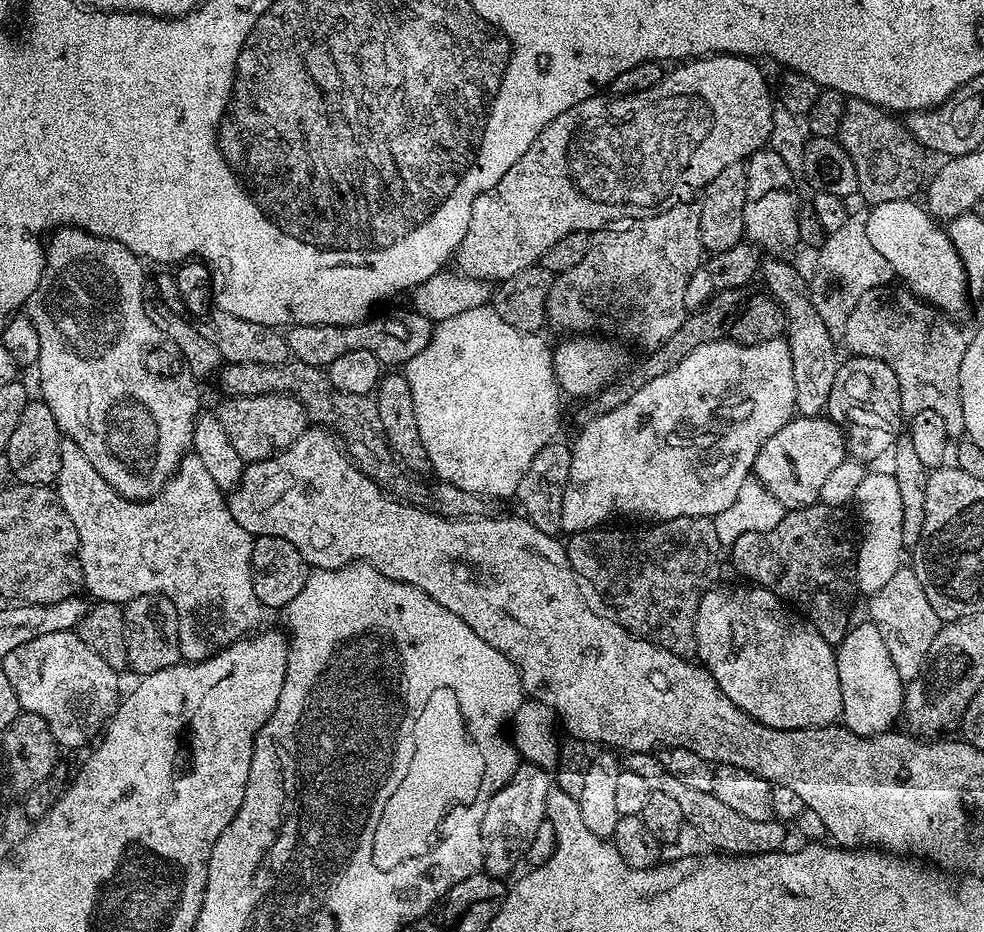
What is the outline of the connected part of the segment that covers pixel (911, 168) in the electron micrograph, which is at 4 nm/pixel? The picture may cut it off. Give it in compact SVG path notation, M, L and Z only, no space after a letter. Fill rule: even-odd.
M855 98L845 99L838 141L854 161L859 195L872 200L873 205L913 199L917 195L915 192L925 187L925 149L895 115L877 104Z

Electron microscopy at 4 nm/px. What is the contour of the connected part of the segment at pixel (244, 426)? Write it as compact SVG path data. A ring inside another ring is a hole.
M283 392L261 396L233 396L221 401L218 415L222 430L226 430L226 438L230 438L234 450L238 450L245 462L268 460L277 452L283 452L310 426L302 402Z

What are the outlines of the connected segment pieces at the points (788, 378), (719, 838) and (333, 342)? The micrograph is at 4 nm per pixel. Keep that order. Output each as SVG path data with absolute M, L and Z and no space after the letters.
M731 338L706 342L691 350L682 358L672 370L666 374L659 374L654 381L646 383L634 394L632 398L619 403L617 408L601 417L594 417L580 428L581 432L576 436L576 444L571 445L572 461L570 462L570 478L566 482L566 494L562 498L562 522L561 529L568 534L584 534L588 528L599 529L608 512L617 512L620 516L645 516L651 522L663 522L665 520L682 520L685 518L714 518L726 506L738 498L738 489L742 482L746 482L753 475L758 450L786 422L793 419L796 412L796 391L794 390L794 378L792 377L792 359L790 358L790 346L787 339L777 338L767 340L761 344L740 344Z
M641 752L639 755L629 755L627 760L627 771L642 774L652 791L670 794L670 798L676 799L678 806L682 806L685 821L696 827L704 836L705 845L712 847L713 844L717 853L757 856L763 852L779 852L787 845L784 844L788 840L788 832L784 829L787 827L781 821L773 818L766 822L754 822L754 818L745 818L743 814L730 810L730 806L724 805L714 793L694 790L694 786L686 786L686 782L674 778L674 774L665 772L659 755Z
M408 310L405 316L373 315L357 324L294 324L287 329L286 339L291 359L301 360L315 368L327 369L342 354L350 350L370 350L384 366L403 366L414 354L422 354L432 337L433 321Z

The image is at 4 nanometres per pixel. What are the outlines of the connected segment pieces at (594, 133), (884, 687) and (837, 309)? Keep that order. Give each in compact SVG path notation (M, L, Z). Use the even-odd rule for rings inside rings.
M713 54L703 58L697 58L684 63L665 75L658 86L654 86L645 92L639 92L637 96L614 96L611 94L597 94L578 102L578 106L570 106L566 114L558 114L554 122L538 134L534 146L502 174L502 178L490 190L478 194L478 198L472 207L470 214L470 226L466 230L466 238L456 247L454 264L457 264L459 271L463 275L483 280L485 282L499 282L518 274L518 270L539 265L544 259L546 250L558 242L558 238L566 238L566 234L571 232L593 233L600 228L606 228L608 225L618 222L619 220L633 220L634 218L646 218L659 212L670 210L679 204L687 204L693 199L692 192L699 193L726 166L734 166L741 162L747 161L753 152L759 152L768 144L768 139L772 133L772 109L774 107L774 92L768 89L768 80L764 77L764 72L759 68L755 59L746 56L730 56L727 54Z
M863 622L849 627L846 638L835 649L838 666L838 682L842 686L842 724L845 728L864 730L868 724L868 716L876 712L876 708L904 707L905 681L898 678L898 670L894 670L894 662L890 662L890 653L886 650L886 642L882 642L882 634L878 634L878 626L871 622Z
M865 207L856 209L848 216L845 225L841 229L829 233L820 247L817 249L818 264L821 270L828 276L837 280L838 286L833 292L826 292L822 296L814 298L818 314L821 315L832 339L841 341L846 332L846 319L852 312L852 305L856 303L862 293L889 285L895 275L895 269L886 258L870 243L868 234L870 210Z

